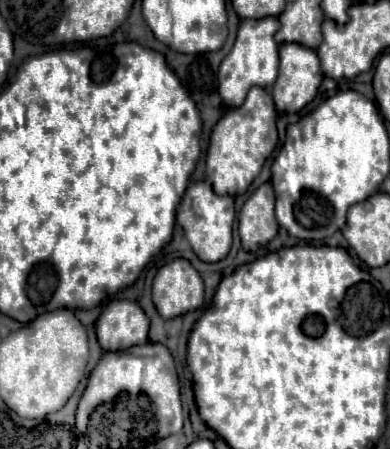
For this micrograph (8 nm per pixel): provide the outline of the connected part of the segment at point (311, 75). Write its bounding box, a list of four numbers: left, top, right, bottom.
[272,43,324,113]

